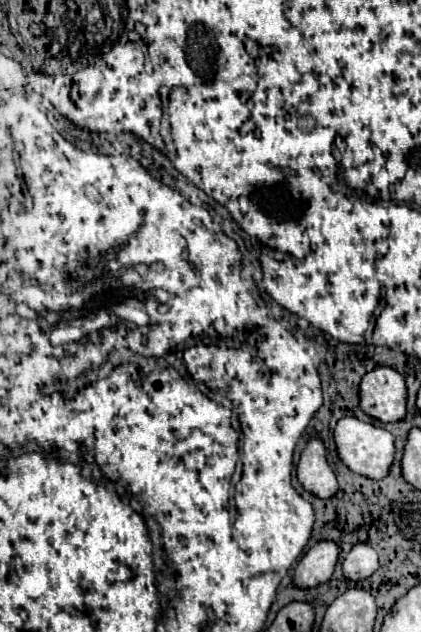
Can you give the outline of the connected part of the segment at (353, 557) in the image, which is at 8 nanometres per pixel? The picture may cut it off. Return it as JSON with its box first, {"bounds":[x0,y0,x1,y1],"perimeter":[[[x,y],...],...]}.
{"bounds":[342,543,378,581],"perimeter":[[[358,543],[352,547],[352,551],[346,555],[346,559],[342,561],[342,571],[344,577],[350,581],[364,581],[368,579],[374,571],[378,569],[378,555],[376,551],[366,545],[366,543]]]}

